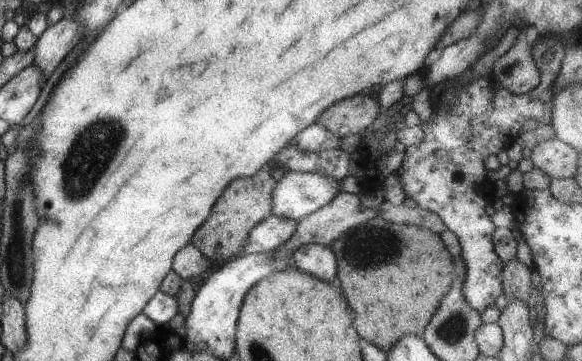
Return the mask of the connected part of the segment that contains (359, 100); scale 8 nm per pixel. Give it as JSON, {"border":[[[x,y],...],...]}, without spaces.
{"border":[[[357,94],[347,101],[337,103],[317,117],[315,124],[326,127],[340,140],[353,135],[363,135],[379,116],[379,102],[367,94]]]}

